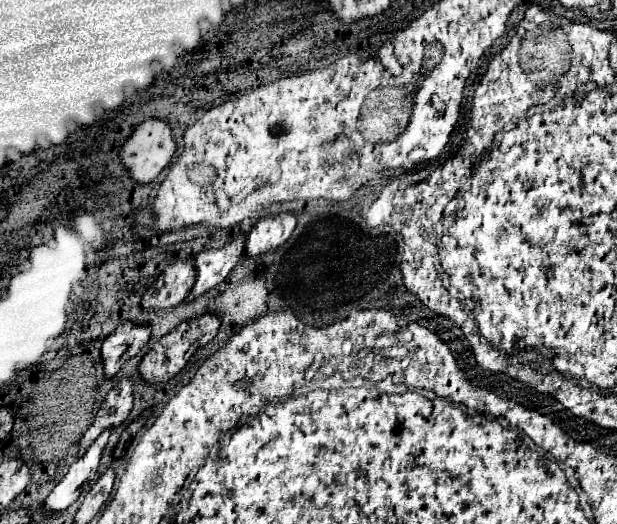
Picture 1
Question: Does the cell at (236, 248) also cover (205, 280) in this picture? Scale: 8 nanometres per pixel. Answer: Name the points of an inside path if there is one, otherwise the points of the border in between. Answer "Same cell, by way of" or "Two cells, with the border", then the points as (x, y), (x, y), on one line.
Same cell, by way of (204, 279)

